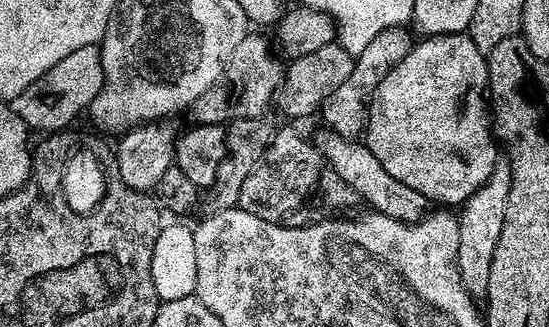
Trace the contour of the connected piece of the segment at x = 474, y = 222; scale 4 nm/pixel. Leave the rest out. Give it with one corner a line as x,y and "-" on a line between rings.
499,159
492,175
483,185
463,201
457,210
460,247
458,248
458,270
464,287
475,299
485,298
488,291
488,275
492,272
492,255
496,243
500,243
500,230
504,227
504,211
508,211
508,191
512,191
512,171
510,162

